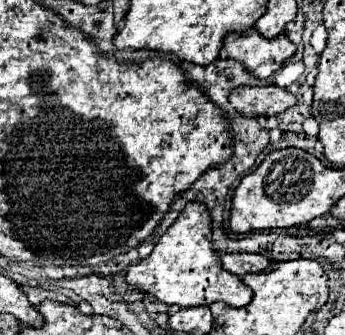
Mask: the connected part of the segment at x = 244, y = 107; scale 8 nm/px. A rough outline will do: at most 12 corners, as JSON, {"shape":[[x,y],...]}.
{"shape":[[277,85],[237,87],[229,101],[239,113],[275,115],[297,103]]}

